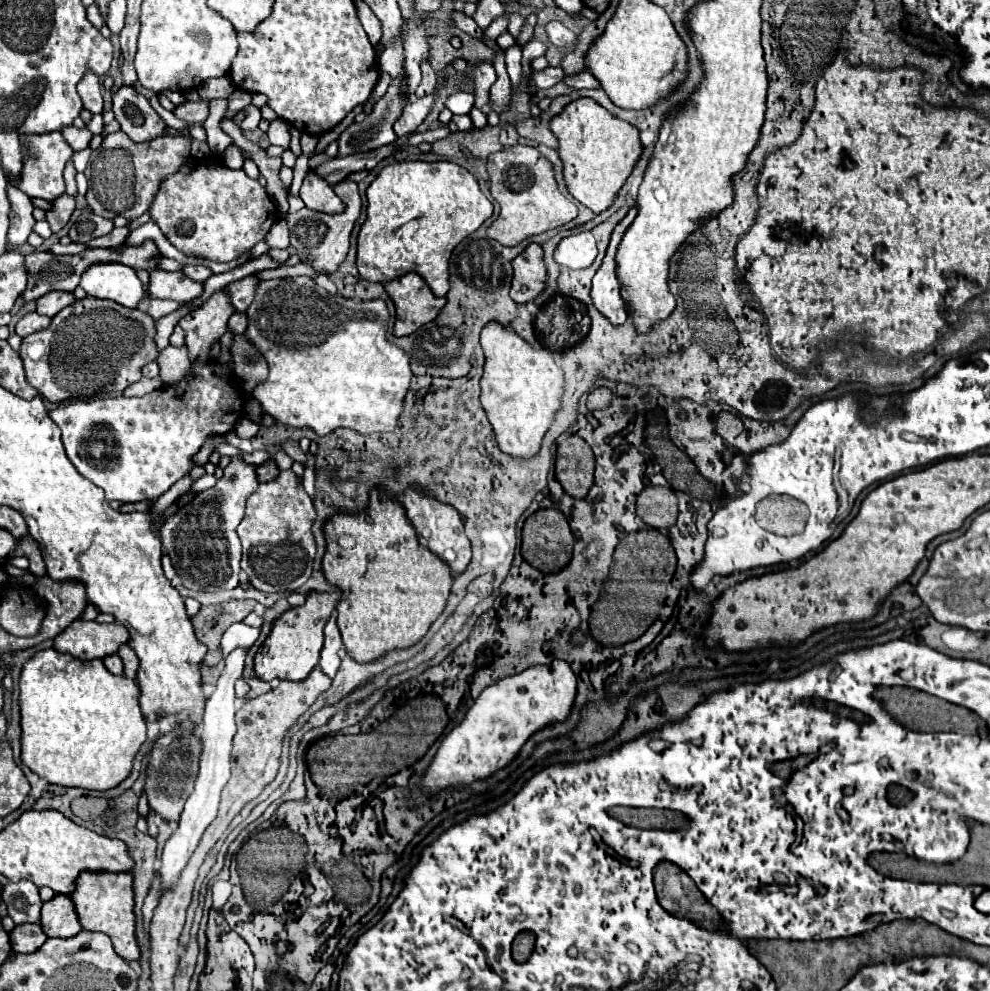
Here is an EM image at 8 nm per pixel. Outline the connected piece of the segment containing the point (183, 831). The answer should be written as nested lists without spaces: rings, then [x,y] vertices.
[[[237,647],[233,649],[227,657],[225,657],[225,669],[221,673],[221,677],[217,679],[215,691],[213,695],[207,699],[205,705],[205,715],[203,715],[203,725],[199,729],[199,739],[201,739],[201,759],[199,759],[199,773],[195,779],[195,789],[189,795],[179,827],[177,831],[171,835],[171,839],[165,843],[163,847],[163,855],[161,855],[161,879],[163,879],[163,891],[175,883],[179,879],[179,873],[185,869],[191,853],[195,851],[195,847],[201,841],[201,835],[205,833],[205,829],[211,825],[211,821],[217,817],[217,809],[219,809],[219,795],[225,787],[225,783],[229,781],[229,765],[231,765],[231,749],[233,749],[233,737],[235,737],[235,681],[243,675],[243,667],[245,667],[245,657],[247,657],[245,647]]]

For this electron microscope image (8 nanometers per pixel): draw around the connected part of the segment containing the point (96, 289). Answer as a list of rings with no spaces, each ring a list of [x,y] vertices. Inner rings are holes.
[[[119,263],[91,265],[81,277],[81,287],[89,297],[109,299],[129,309],[135,309],[145,297],[137,273]]]

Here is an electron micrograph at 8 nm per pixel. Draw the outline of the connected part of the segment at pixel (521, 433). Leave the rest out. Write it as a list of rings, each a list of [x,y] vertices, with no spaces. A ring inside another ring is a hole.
[[[491,323],[481,331],[481,347],[485,351],[485,373],[481,379],[481,405],[493,425],[497,445],[515,459],[531,459],[541,449],[541,441],[549,431],[555,413],[561,409],[565,393],[565,377],[555,363],[553,353],[535,349],[515,331],[499,323]]]

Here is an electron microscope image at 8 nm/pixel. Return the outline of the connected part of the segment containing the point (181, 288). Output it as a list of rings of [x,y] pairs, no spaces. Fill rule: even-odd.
[[[155,269],[151,273],[151,281],[149,281],[149,297],[157,297],[157,299],[175,299],[181,303],[193,301],[197,297],[203,295],[203,283],[189,279],[185,273],[177,271],[177,273],[169,273],[169,271],[161,271]]]

